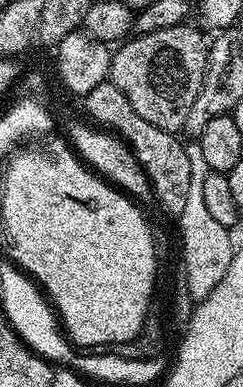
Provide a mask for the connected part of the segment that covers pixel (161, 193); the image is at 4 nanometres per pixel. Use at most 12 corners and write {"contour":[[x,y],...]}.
{"contour":[[111,82],[82,97],[89,121],[132,149],[154,200],[179,218],[190,191],[181,137]]}

